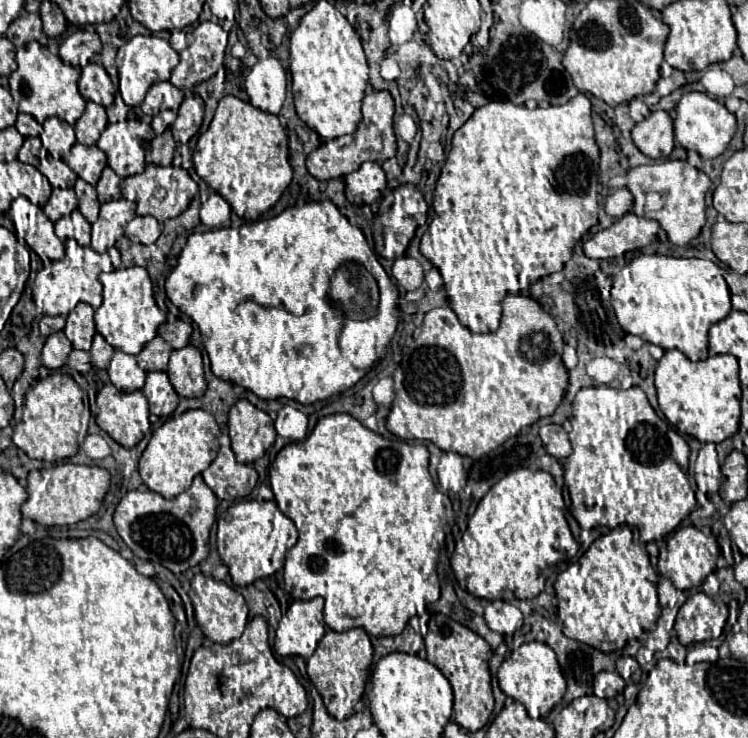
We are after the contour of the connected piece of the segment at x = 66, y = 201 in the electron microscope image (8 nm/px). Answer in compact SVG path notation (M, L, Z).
M54 188L46 206L44 206L44 214L52 222L56 222L58 218L70 216L77 206L78 201L73 189Z

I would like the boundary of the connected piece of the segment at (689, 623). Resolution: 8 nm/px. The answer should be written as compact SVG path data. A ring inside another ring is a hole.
M702 592L690 596L678 610L674 630L682 646L718 638L728 618L728 606Z

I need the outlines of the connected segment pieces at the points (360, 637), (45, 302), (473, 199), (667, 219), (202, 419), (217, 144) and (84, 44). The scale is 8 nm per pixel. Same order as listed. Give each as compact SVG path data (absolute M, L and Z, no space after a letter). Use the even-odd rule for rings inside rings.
M352 628L348 632L328 630L318 642L316 652L308 660L308 676L316 690L320 692L328 714L336 720L346 720L354 714L356 702L362 698L368 670L372 664L372 642L362 628Z
M74 238L66 240L66 256L62 260L50 260L44 255L43 267L33 283L33 300L38 310L48 316L68 316L78 302L90 304L94 310L102 304L102 284L98 282L98 274L111 272L120 268L120 252L111 247L103 254L94 252L92 248L80 246Z
M578 94L564 106L548 106L548 108L534 108L528 110L526 106L514 106L512 102L490 102L482 108L478 108L468 122L456 130L452 136L452 150L442 166L442 174L436 182L434 190L434 220L420 241L420 251L428 258L442 274L444 288L448 294L450 308L456 306L456 316L460 318L462 326L466 326L472 332L494 332L500 326L500 314L502 306L500 302L508 294L521 294L529 296L530 284L534 284L538 278L560 272L564 264L572 258L576 242L588 232L588 222L598 222L598 178L596 178L596 156L600 160L598 146L594 142L594 128L590 118L590 100L584 94Z
M665 159L652 162L650 166L638 166L628 170L626 174L626 188L630 190L630 194L634 196L634 214L636 216L644 216L644 218L652 218L656 220L664 232L668 234L668 240L676 246L686 246L690 240L694 240L700 234L706 218L704 218L704 210L706 210L706 202L704 196L708 192L708 188L712 186L710 178L692 168L688 162L684 160ZM648 194L660 194L660 208L650 210L646 206L648 202Z
M188 410L182 416L166 420L150 438L144 454L140 456L140 476L144 484L164 498L182 494L192 484L194 476L204 472L218 452L220 428L214 416L206 410Z
M224 96L218 102L214 120L210 128L204 134L200 134L194 156L192 156L196 174L210 188L214 188L232 206L232 210L244 220L258 220L264 212L268 212L280 200L282 192L288 188L292 180L292 166L289 159L288 138L278 116L262 112L236 96Z
M76 30L60 44L60 58L70 66L84 66L88 60L102 50L102 42L94 30Z

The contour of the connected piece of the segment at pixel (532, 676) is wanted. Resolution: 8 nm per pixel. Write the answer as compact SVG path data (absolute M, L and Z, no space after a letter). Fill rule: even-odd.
M524 642L500 664L496 676L500 690L516 702L524 704L530 718L546 718L554 704L558 704L566 692L566 680L560 672L556 654L548 644L542 642Z

